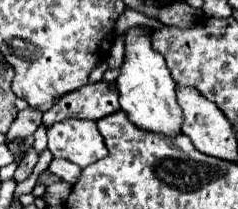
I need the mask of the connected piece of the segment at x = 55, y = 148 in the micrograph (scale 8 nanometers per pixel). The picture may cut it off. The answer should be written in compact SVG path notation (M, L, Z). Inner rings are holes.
M67 119L47 129L49 151L53 157L67 159L79 167L87 167L107 155L101 133L95 121Z

